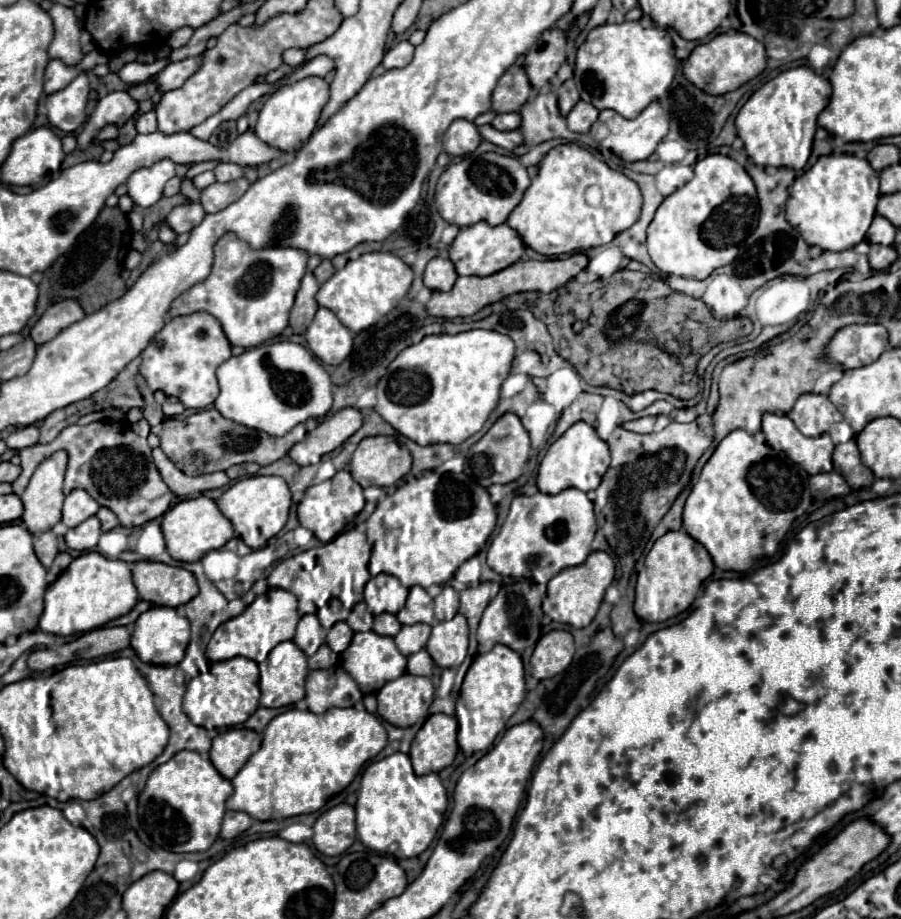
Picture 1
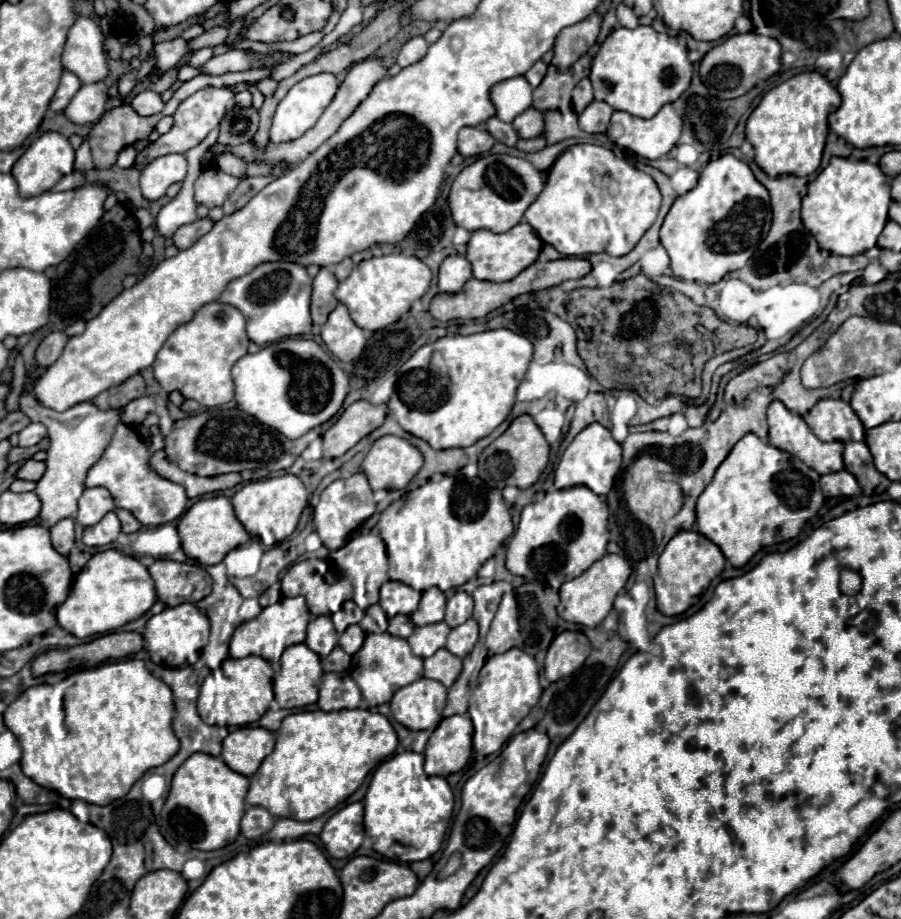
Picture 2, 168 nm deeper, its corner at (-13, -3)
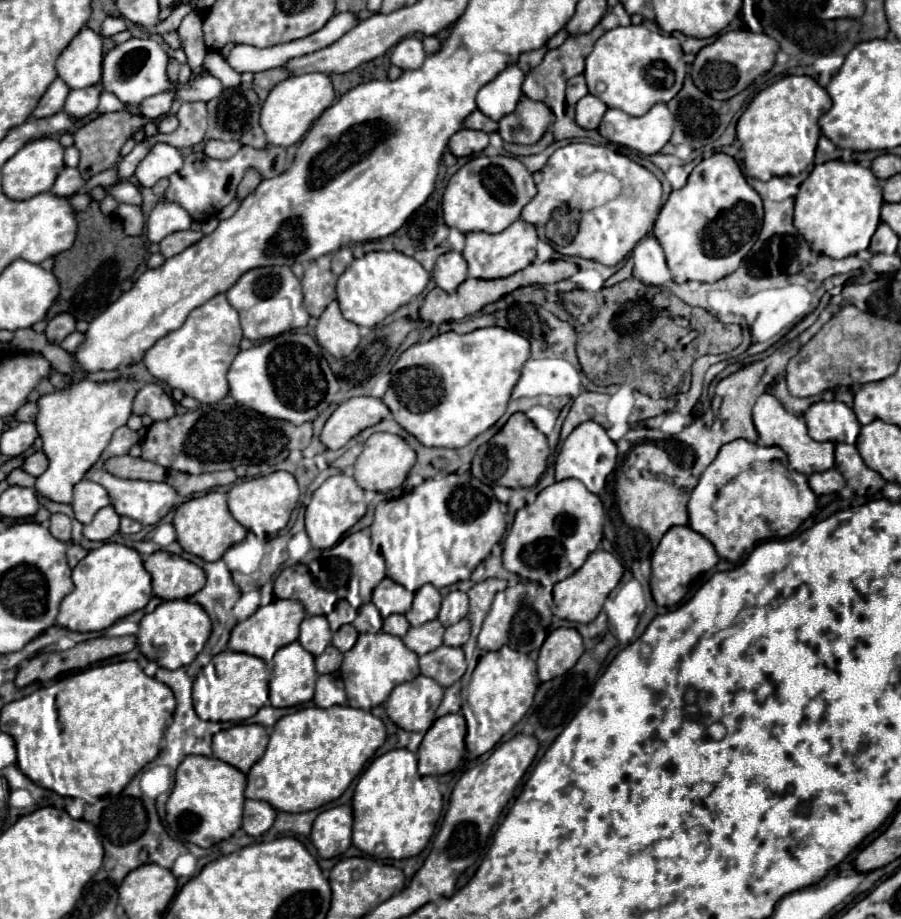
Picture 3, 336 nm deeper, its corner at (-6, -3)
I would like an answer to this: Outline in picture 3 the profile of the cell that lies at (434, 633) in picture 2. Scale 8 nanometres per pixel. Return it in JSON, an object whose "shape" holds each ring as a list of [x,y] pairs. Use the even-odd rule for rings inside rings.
{"shape":[[[431,620],[423,626],[409,628],[409,632],[403,636],[403,642],[409,650],[423,656],[443,644],[443,632],[445,628],[439,624],[439,620]]]}

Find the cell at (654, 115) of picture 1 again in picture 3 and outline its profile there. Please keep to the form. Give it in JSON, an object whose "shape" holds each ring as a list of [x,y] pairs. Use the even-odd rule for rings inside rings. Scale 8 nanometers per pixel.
{"shape":[[[668,103],[655,104],[647,114],[635,118],[635,116],[629,116],[625,114],[623,110],[615,110],[615,108],[609,108],[599,124],[599,134],[613,142],[613,144],[623,144],[627,148],[633,148],[633,150],[639,150],[643,154],[657,154],[671,138],[671,132],[673,132],[675,127],[675,116],[671,110],[669,110]]]}

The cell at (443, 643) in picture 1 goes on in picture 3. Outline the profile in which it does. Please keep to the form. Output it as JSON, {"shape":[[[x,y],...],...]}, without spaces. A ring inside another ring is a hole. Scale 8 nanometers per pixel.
{"shape":[[[467,618],[449,626],[443,636],[443,644],[447,646],[463,646],[467,640],[469,640],[469,620]]]}

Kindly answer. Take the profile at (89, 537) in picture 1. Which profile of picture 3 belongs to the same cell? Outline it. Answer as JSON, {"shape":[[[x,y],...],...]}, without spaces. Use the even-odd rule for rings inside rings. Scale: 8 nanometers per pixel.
{"shape":[[[113,506],[101,508],[95,514],[95,520],[91,520],[91,524],[83,526],[83,536],[89,540],[95,540],[95,542],[105,542],[119,530],[119,520],[121,518]]]}

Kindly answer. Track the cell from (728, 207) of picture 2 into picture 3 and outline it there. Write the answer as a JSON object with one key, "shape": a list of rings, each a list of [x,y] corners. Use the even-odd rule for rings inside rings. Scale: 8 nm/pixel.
{"shape":[[[715,152],[693,168],[683,188],[669,194],[654,224],[653,234],[665,250],[667,266],[677,284],[689,280],[717,282],[739,268],[741,260],[755,244],[761,224],[761,196],[747,184],[731,156]]]}

